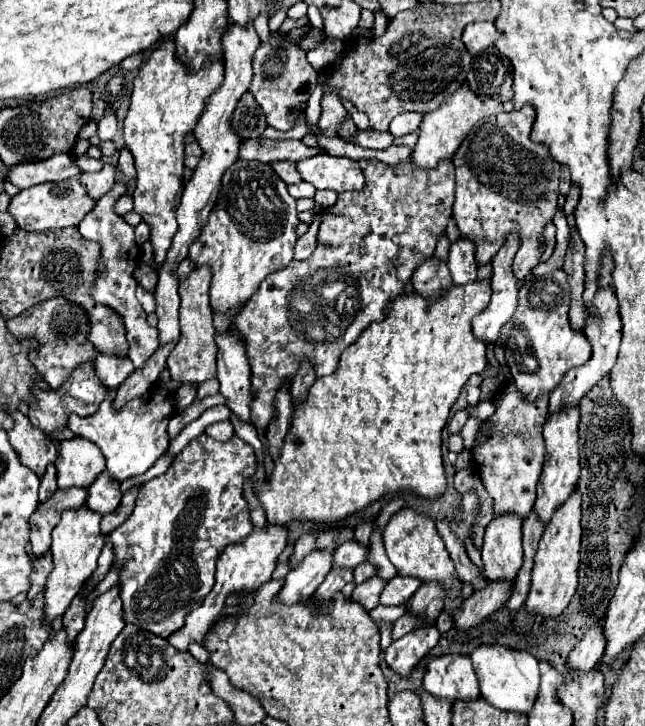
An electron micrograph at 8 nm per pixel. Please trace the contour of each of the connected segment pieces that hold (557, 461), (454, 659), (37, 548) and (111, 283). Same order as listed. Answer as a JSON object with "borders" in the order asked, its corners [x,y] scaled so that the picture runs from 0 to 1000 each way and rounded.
{"borders":[[[[871,565],[865,570],[850,570],[850,579],[843,584],[843,606],[847,606],[847,634],[840,645],[840,656],[834,664],[834,686],[828,694],[831,711],[840,722],[850,722],[856,716],[856,708],[862,700],[871,697],[871,691],[893,675],[896,656],[899,656],[899,639],[896,639],[896,565]]],[[[713,901],[670,906],[657,928],[657,950],[682,964],[732,967],[744,961],[732,909]]],[[[105,672],[105,678],[84,678],[84,683],[74,689],[74,694],[62,694],[56,705],[50,708],[50,763],[56,769],[71,766],[78,758],[78,736],[84,725],[93,719],[93,711],[99,702],[127,700],[133,694],[136,678],[130,672]]],[[[183,251],[164,270],[158,270],[146,289],[136,292],[130,298],[130,303],[121,309],[121,317],[130,328],[136,331],[146,331],[155,336],[155,355],[152,355],[152,375],[149,375],[149,386],[140,397],[140,405],[143,410],[152,416],[152,419],[164,419],[171,421],[174,427],[180,427],[189,438],[192,438],[192,446],[195,446],[195,466],[198,466],[198,474],[202,474],[202,485],[198,485],[198,493],[205,496],[205,501],[211,507],[220,507],[220,501],[242,485],[245,479],[245,455],[236,452],[229,444],[226,444],[226,430],[223,424],[217,421],[217,416],[211,413],[208,408],[208,399],[214,394],[214,388],[208,386],[205,375],[211,369],[211,355],[217,350],[217,340],[211,339],[208,333],[208,314],[198,311],[189,298],[183,298],[174,284],[177,278],[192,267],[195,256],[192,251]]]]}

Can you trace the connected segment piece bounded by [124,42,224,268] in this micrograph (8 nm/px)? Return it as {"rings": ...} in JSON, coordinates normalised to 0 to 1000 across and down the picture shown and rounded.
{"rings":[[[254,58],[229,80],[208,107],[202,152],[192,163],[192,196],[211,220],[211,262],[208,292],[214,292],[233,311],[233,336],[239,342],[239,364],[248,369],[276,320],[273,287],[276,270],[285,262],[285,190],[295,185],[313,160],[322,135],[341,121],[347,110],[347,88],[319,88],[304,102],[288,99],[270,77],[270,58]]]}

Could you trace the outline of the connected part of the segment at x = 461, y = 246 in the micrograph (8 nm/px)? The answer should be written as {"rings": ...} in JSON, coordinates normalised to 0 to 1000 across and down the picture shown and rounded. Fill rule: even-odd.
{"rings":[[[713,328],[698,339],[698,355],[695,369],[701,377],[701,388],[707,394],[716,394],[722,388],[738,386],[738,361],[735,361],[735,342],[726,336],[726,331]]]}

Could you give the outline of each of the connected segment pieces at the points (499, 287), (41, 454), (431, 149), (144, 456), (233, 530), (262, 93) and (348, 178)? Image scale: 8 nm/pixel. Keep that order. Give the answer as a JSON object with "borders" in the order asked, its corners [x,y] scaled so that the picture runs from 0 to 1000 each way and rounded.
{"borders":[[[[788,325],[788,336],[781,336],[781,342],[775,342],[775,347],[766,353],[766,358],[763,358],[766,377],[763,377],[763,410],[760,410],[760,419],[744,435],[735,435],[735,441],[732,441],[735,463],[741,468],[750,468],[753,474],[766,474],[769,468],[775,468],[775,457],[778,457],[781,446],[794,444],[797,430],[803,424],[803,394],[800,394],[800,380],[794,377],[794,355],[797,355],[803,339],[806,336],[803,336],[800,325]]],[[[22,567],[19,576],[25,584],[12,595],[16,612],[28,623],[31,636],[43,642],[59,658],[65,658],[71,642],[87,636],[90,617],[81,606],[74,606],[74,601],[68,601],[68,595],[50,590],[43,573],[37,573],[34,567]]],[[[716,118],[710,127],[704,127],[701,132],[695,132],[688,138],[688,143],[682,143],[679,152],[657,157],[654,171],[651,171],[651,185],[648,185],[648,198],[639,207],[636,220],[642,223],[645,231],[651,234],[670,234],[679,229],[682,220],[698,220],[707,207],[713,204],[713,198],[719,196],[719,190],[726,187],[726,182],[750,163],[757,163],[760,157],[775,157],[781,154],[778,143],[769,138],[744,138],[726,118]]],[[[270,523],[264,529],[257,529],[254,534],[248,529],[239,529],[233,534],[233,540],[226,540],[223,545],[198,554],[189,567],[180,567],[174,562],[174,551],[177,551],[177,540],[167,540],[167,551],[161,551],[152,562],[149,570],[136,573],[136,576],[124,576],[118,570],[109,573],[109,592],[118,601],[136,603],[140,609],[146,609],[161,631],[164,631],[164,647],[171,650],[174,658],[180,658],[183,664],[223,653],[229,645],[239,642],[239,636],[254,628],[257,617],[260,617],[260,598],[257,598],[257,587],[260,579],[270,573],[270,540],[279,529],[273,529]]],[[[310,598],[267,634],[264,645],[251,656],[236,658],[214,672],[208,705],[189,725],[167,736],[177,774],[186,777],[183,810],[195,857],[251,879],[260,879],[285,862],[285,851],[313,832],[316,821],[332,807],[338,766],[353,749],[372,749],[394,733],[384,694],[378,689],[378,664],[391,658],[394,650],[397,625],[388,612],[369,601],[353,609],[338,609],[322,598]]],[[[422,44],[419,58],[406,58],[394,74],[394,107],[388,116],[388,127],[394,129],[397,140],[409,152],[412,171],[447,182],[459,174],[462,160],[471,157],[468,143],[478,140],[484,124],[493,116],[493,99],[478,88],[474,72],[462,66],[462,61],[447,61]]],[[[490,212],[471,220],[462,220],[462,237],[471,251],[487,253],[493,262],[558,262],[564,256],[564,242],[552,220],[512,215],[512,212]]]]}

